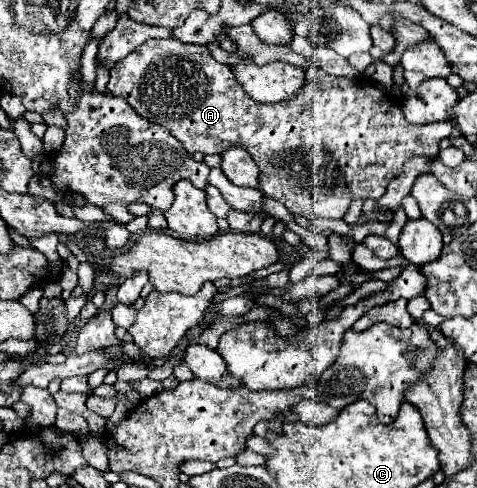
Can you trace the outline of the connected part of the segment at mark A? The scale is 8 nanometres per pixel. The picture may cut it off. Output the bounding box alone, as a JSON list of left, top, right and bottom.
[108,37,452,219]

